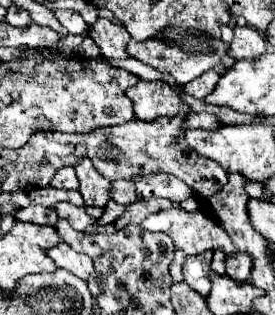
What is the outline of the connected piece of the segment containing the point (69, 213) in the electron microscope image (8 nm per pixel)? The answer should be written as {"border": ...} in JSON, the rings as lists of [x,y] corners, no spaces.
{"border":[[[57,203],[55,211],[57,211],[59,217],[65,217],[71,223],[71,227],[77,229],[77,231],[85,231],[93,223],[97,223],[97,219],[93,219],[85,213],[85,207],[77,207],[73,203]]]}

